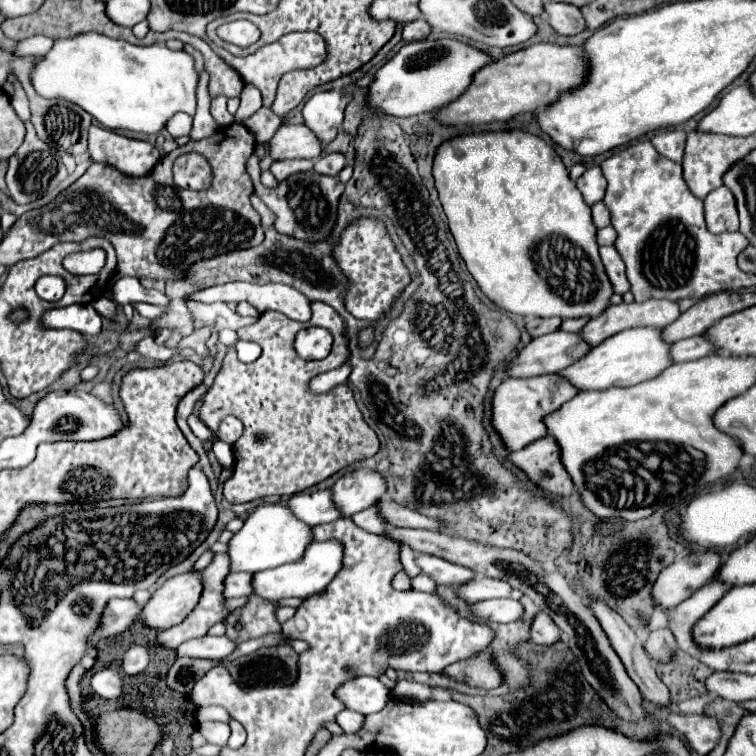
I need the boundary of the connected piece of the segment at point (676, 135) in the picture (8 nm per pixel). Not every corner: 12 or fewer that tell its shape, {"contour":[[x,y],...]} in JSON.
{"contour":[[658,132],[652,144],[668,160],[682,162],[686,132]]}

